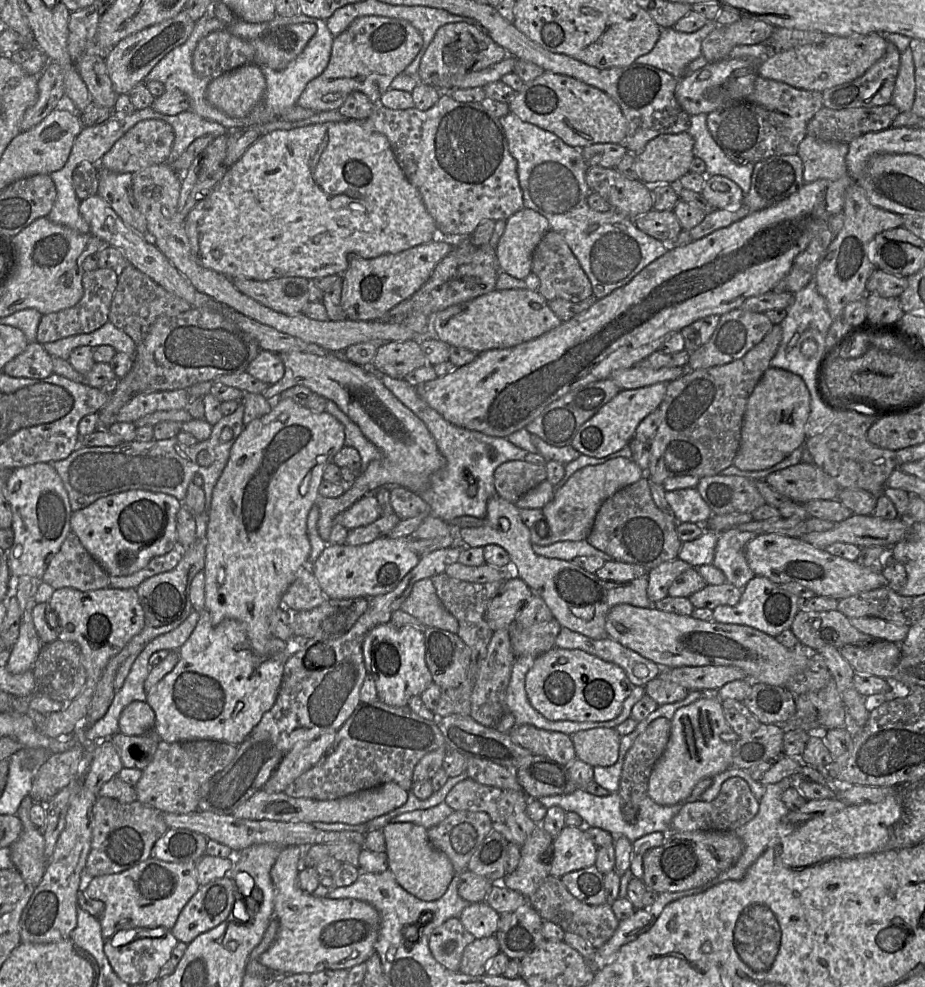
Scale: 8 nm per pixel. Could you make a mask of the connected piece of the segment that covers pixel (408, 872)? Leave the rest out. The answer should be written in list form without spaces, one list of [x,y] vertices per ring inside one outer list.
[[[390,822],[382,829],[389,870],[398,884],[423,901],[439,899],[448,889],[455,871],[450,859],[429,842],[427,829],[411,822]]]

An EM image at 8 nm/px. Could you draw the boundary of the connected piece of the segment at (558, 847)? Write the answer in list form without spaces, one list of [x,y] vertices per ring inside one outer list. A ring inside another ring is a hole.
[[[566,825],[553,839],[546,858],[550,859],[550,875],[560,879],[567,873],[595,865],[597,850],[584,829]]]

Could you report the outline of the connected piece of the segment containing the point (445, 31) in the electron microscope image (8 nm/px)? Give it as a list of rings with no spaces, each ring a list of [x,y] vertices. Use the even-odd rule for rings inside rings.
[[[449,23],[441,26],[435,33],[420,61],[417,79],[419,83],[433,86],[440,91],[449,91],[454,81],[501,62],[508,56],[507,54],[504,48],[496,44],[474,24]]]

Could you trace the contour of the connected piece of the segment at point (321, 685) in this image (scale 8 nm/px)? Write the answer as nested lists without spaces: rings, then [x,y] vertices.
[[[442,548],[421,557],[394,590],[369,600],[366,612],[346,634],[337,639],[309,639],[288,656],[275,704],[263,714],[249,737],[268,739],[285,754],[299,742],[338,731],[361,702],[360,689],[367,675],[362,645],[367,634],[377,625],[390,622],[392,613],[400,609],[417,581],[444,573],[450,564],[456,563],[462,549]]]

